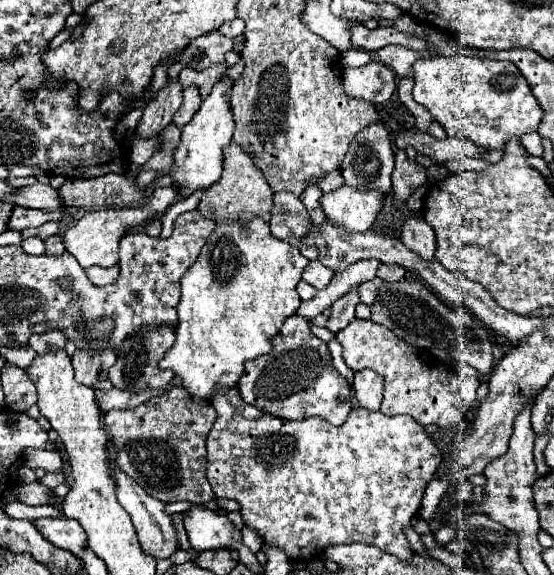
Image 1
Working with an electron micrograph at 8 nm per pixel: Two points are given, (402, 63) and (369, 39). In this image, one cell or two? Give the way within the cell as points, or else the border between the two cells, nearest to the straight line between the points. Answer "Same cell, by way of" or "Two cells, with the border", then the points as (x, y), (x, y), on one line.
Two cells, with the border (373, 54), (380, 50), (380, 48), (384, 48), (384, 46), (389, 46), (390, 44), (404, 46), (404, 48), (408, 48), (408, 50), (434, 51)

